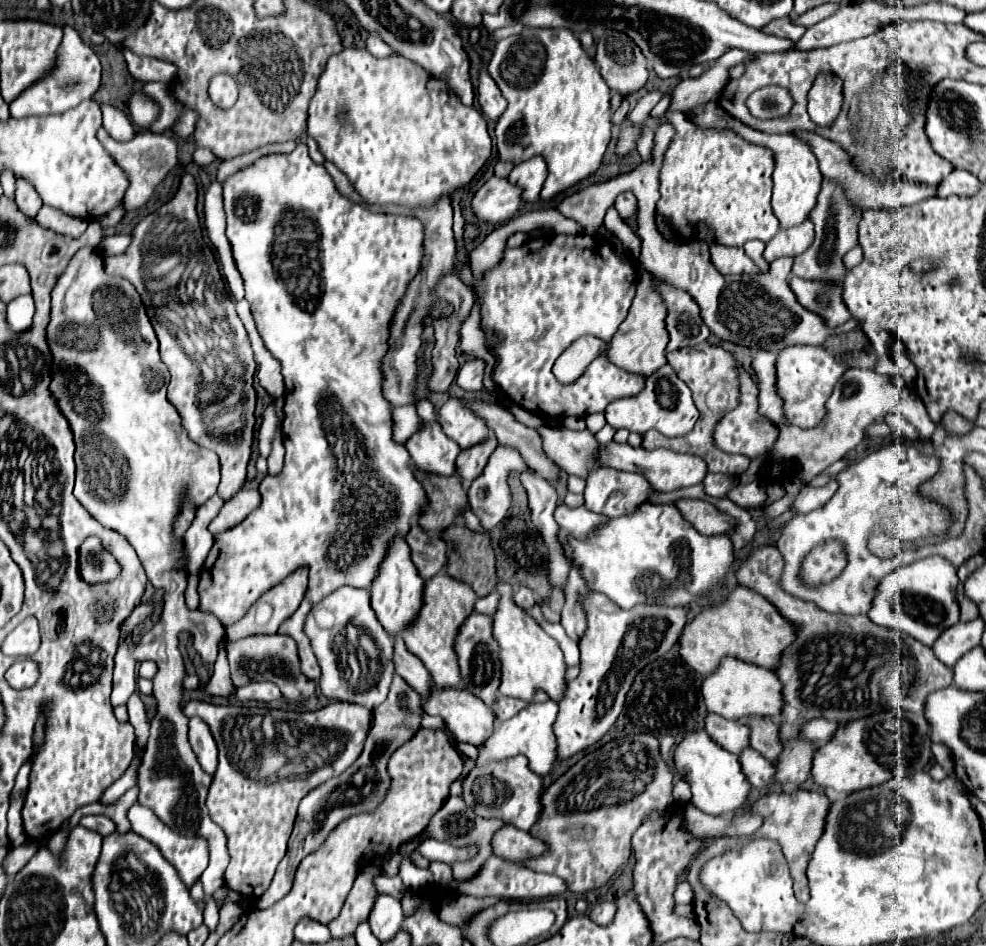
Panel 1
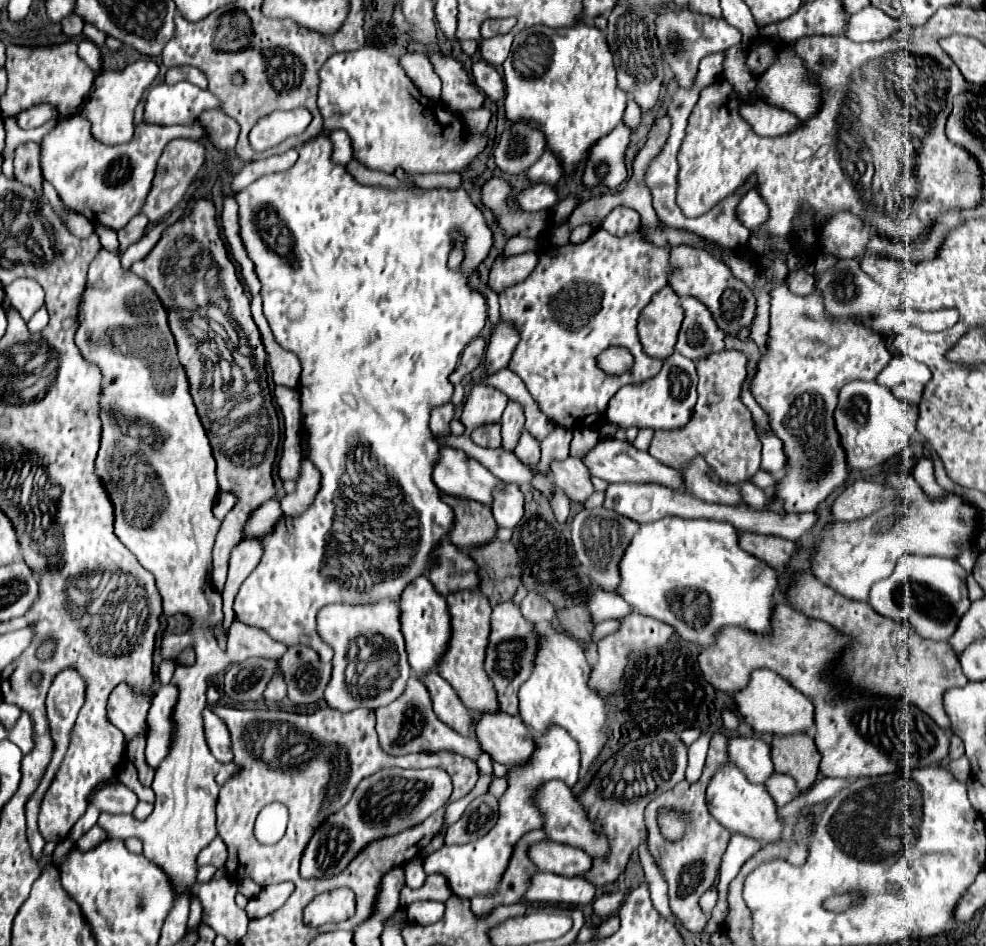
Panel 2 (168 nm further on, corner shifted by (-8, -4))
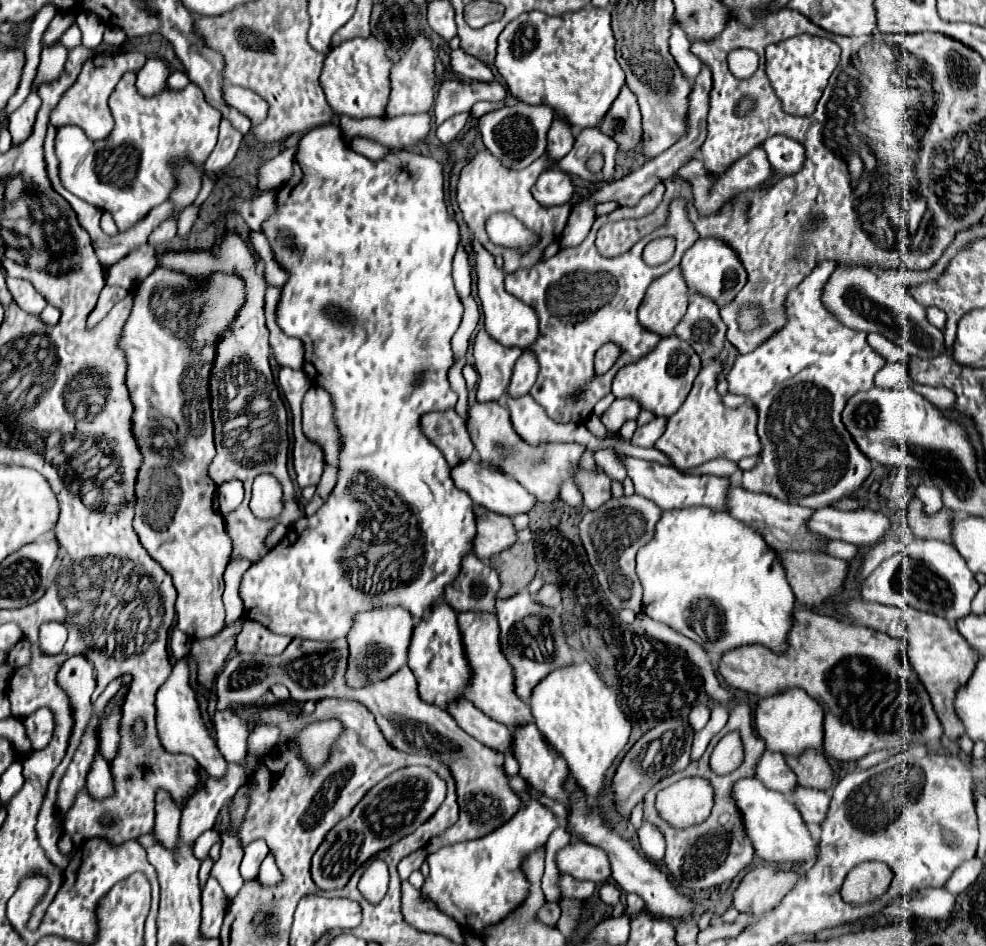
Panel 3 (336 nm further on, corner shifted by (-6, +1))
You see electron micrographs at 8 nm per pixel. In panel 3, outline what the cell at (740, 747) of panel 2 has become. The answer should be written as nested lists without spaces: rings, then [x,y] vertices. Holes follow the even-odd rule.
[[[765,752],[757,764],[757,778],[771,790],[779,790],[783,794],[795,792],[797,776],[785,762],[785,758],[777,752]]]

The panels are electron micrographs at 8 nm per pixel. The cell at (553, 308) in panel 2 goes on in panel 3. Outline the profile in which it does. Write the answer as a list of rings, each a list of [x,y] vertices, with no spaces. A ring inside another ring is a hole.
[[[659,184],[653,192],[645,194],[639,200],[639,204],[635,204],[631,208],[621,206],[609,214],[599,216],[595,220],[589,236],[583,240],[583,244],[579,244],[575,248],[561,248],[553,258],[543,260],[543,262],[535,264],[533,268],[521,268],[521,270],[505,276],[505,290],[509,294],[515,294],[521,302],[535,308],[539,314],[539,320],[541,320],[539,338],[531,346],[531,350],[537,354],[541,370],[539,370],[535,386],[531,388],[531,396],[535,398],[535,402],[539,402],[545,408],[547,416],[555,422],[583,424],[589,418],[589,414],[593,412],[593,406],[611,390],[611,380],[613,380],[615,372],[621,366],[635,362],[641,356],[645,356],[647,352],[651,352],[659,342],[659,334],[653,334],[651,330],[647,330],[639,324],[637,308],[645,296],[647,286],[655,278],[659,278],[665,272],[669,272],[671,268],[675,268],[681,262],[683,252],[687,248],[691,248],[695,244],[695,240],[699,238],[687,216],[687,202],[683,198],[673,198],[669,204],[667,224],[659,226],[655,232],[641,238],[631,250],[627,250],[625,254],[621,254],[617,258],[605,258],[597,252],[595,234],[609,220],[641,218],[641,216],[653,212],[663,198],[663,190],[665,190],[663,184]],[[661,236],[675,238],[677,248],[669,262],[651,268],[643,262],[641,254],[643,254],[643,248],[651,240],[661,238]],[[607,342],[617,344],[621,350],[621,356],[607,374],[595,376],[595,372],[591,370],[593,356]],[[575,390],[583,390],[583,406],[575,406],[573,402],[567,400]]]

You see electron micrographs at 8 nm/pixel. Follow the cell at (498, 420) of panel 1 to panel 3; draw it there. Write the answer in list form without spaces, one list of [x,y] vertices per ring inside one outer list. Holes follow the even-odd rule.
[[[575,470],[573,480],[575,480],[577,488],[583,492],[585,506],[589,510],[603,506],[611,498],[611,478],[599,474],[597,470],[591,470],[591,472]]]

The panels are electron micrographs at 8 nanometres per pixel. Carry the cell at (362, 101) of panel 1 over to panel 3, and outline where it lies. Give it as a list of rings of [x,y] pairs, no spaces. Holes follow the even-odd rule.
[[[375,36],[351,38],[341,42],[337,48],[329,50],[321,72],[321,86],[333,112],[347,114],[353,118],[365,118],[365,116],[383,118],[383,110],[389,102],[389,90],[391,90],[389,70],[391,62],[385,54],[385,46]]]

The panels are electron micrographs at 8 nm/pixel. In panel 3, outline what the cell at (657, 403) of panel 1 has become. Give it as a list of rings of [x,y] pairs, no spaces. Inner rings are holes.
[[[675,334],[665,336],[659,340],[655,350],[651,350],[651,354],[639,358],[635,364],[623,366],[615,374],[611,392],[617,398],[631,396],[631,398],[639,400],[641,408],[651,410],[655,416],[669,418],[683,406],[683,400],[687,398],[687,394],[693,386],[693,380],[699,374],[699,368],[701,368],[699,356],[689,344],[683,344],[683,340],[679,340],[679,336],[675,336]]]

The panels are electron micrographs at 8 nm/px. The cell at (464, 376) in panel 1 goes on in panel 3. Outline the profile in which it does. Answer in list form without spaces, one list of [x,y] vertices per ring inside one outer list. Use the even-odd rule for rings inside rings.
[[[471,240],[473,252],[475,252],[475,284],[477,284],[477,296],[481,300],[481,310],[483,310],[483,320],[485,320],[485,330],[503,346],[517,346],[517,348],[529,348],[537,336],[539,336],[539,316],[535,316],[535,310],[527,304],[523,304],[519,298],[507,294],[503,288],[503,278],[505,272],[495,268],[493,256],[477,242]]]

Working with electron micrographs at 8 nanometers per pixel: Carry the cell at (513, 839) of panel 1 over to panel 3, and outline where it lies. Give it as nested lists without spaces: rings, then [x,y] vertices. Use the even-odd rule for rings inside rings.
[[[573,840],[557,856],[557,866],[561,872],[571,874],[577,880],[591,880],[601,886],[611,878],[611,862],[607,858],[607,852],[593,844]]]

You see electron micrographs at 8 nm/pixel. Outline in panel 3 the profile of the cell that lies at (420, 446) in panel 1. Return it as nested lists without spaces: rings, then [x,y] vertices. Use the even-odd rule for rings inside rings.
[[[469,458],[469,460],[461,462],[461,464],[457,464],[451,470],[451,476],[453,476],[455,484],[475,500],[475,504],[485,506],[485,508],[489,508],[489,510],[493,510],[497,514],[509,516],[509,518],[515,516],[515,514],[527,514],[537,502],[537,498],[533,494],[529,494],[517,480],[489,468],[487,464],[475,460],[475,458]]]

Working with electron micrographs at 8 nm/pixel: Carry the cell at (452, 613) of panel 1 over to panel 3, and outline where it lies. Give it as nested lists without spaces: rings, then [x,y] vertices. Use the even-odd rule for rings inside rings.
[[[463,612],[457,618],[459,618],[459,628],[463,632],[465,652],[467,652],[467,658],[471,660],[471,668],[473,668],[471,686],[467,686],[467,690],[465,690],[467,700],[473,702],[489,718],[493,718],[509,728],[517,728],[517,726],[525,726],[525,724],[533,722],[529,704],[519,700],[519,696],[515,696],[515,682],[513,682],[515,676],[511,672],[511,664],[507,664],[507,656],[503,656],[503,650],[499,648],[497,616],[487,614],[487,612]]]

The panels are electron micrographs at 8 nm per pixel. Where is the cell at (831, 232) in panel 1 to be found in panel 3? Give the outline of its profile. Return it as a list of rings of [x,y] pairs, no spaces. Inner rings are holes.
[[[839,266],[825,288],[823,302],[827,308],[849,328],[863,330],[863,332],[879,332],[897,346],[901,346],[907,354],[919,356],[919,358],[935,358],[943,354],[943,332],[929,324],[925,316],[925,306],[919,304],[909,292],[905,294],[901,290],[895,292],[893,288],[885,286],[871,270],[867,268],[849,268]],[[895,304],[895,306],[893,306]]]

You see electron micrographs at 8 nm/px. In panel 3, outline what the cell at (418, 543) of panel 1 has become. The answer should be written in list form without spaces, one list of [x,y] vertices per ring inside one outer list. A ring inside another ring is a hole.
[[[469,554],[463,560],[459,578],[445,588],[445,602],[455,612],[495,612],[499,588],[497,572]]]

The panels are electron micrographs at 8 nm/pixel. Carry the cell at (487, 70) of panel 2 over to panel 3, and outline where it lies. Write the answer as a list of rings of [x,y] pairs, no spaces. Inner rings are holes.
[[[461,48],[451,50],[451,68],[469,78],[469,80],[479,80],[479,82],[491,82],[495,76],[487,64],[483,64],[479,58],[465,54]]]

